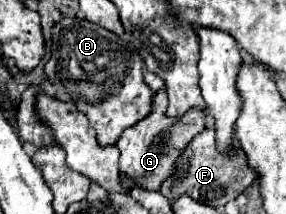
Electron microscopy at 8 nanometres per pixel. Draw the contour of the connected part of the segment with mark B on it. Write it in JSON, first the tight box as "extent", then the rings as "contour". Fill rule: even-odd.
{"extent":[44,16,154,146],"contour":[[[80,16],[62,18],[52,26],[52,46],[50,46],[50,56],[44,66],[44,72],[52,82],[52,86],[56,88],[56,98],[64,102],[74,102],[78,110],[88,116],[88,122],[96,130],[96,140],[100,146],[114,144],[126,128],[134,126],[138,120],[150,114],[154,90],[144,82],[142,58],[138,56],[136,50],[130,50],[124,38],[88,22],[86,18],[80,18]]]}

